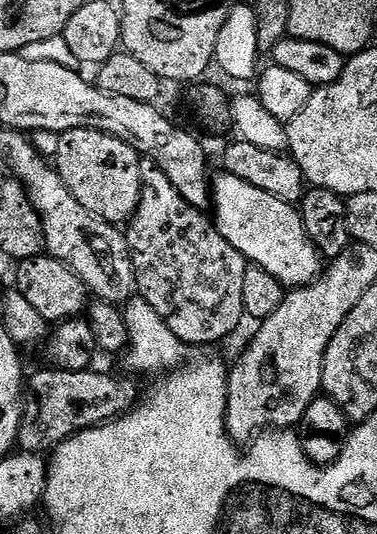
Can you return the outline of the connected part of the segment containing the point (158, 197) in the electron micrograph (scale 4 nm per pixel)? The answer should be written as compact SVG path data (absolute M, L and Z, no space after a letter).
M141 161L140 184L140 203L126 226L128 251L132 257L139 297L148 302L150 308L162 316L170 332L189 347L230 337L239 328L240 321L246 318L242 304L242 276L246 276L249 263L220 234L215 221L205 211L195 210L180 195L167 172L155 162Z

